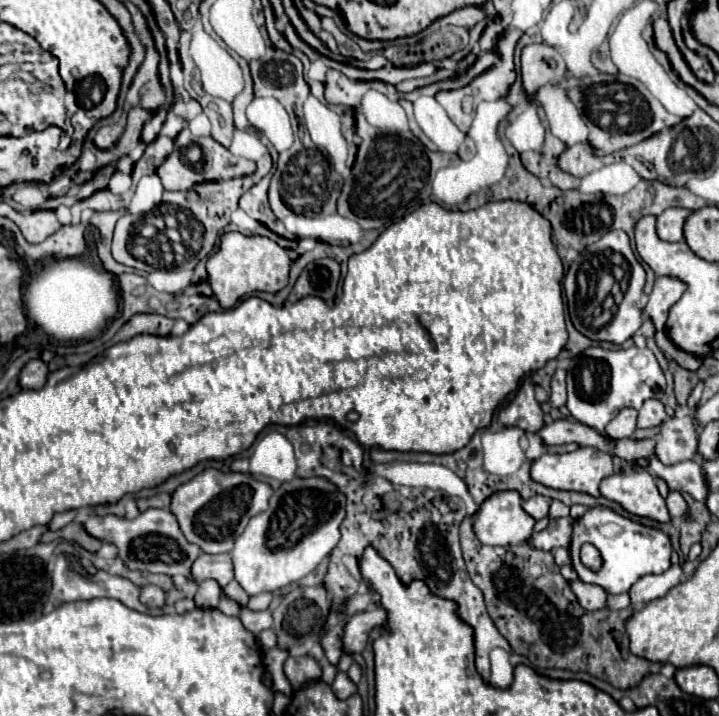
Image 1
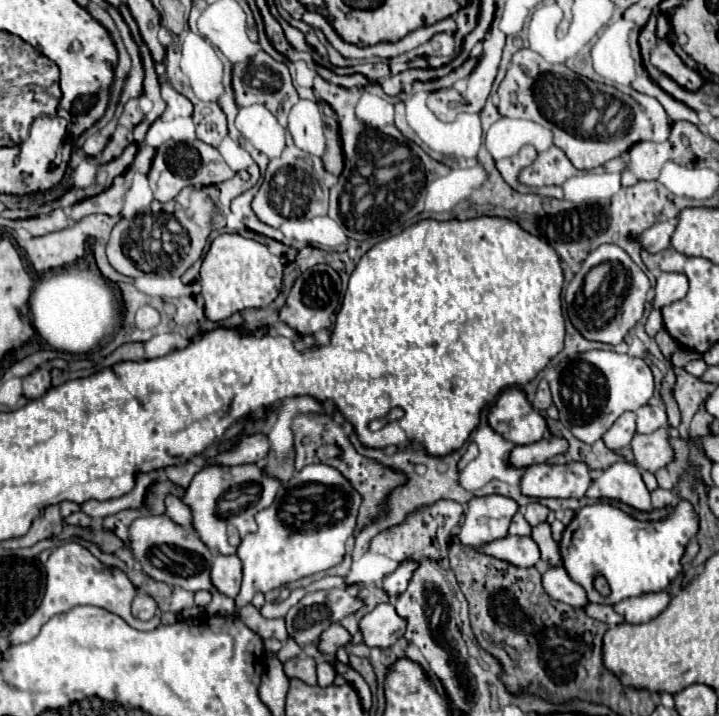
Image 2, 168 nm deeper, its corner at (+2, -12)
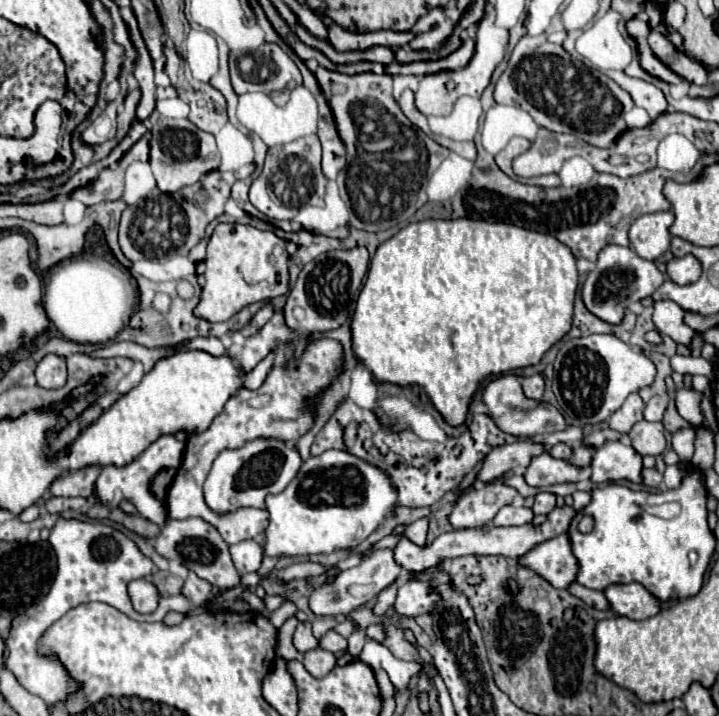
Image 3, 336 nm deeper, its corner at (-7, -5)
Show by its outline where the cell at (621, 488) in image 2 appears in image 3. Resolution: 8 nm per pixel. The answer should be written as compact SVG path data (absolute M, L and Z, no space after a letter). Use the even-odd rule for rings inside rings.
M605 441L593 453L591 481L607 483L607 481L629 479L629 481L639 483L641 469L643 469L641 455L635 453L631 445L623 445L621 441Z

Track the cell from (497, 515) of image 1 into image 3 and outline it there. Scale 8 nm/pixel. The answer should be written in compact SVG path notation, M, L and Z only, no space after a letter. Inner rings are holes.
M501 481L487 483L483 489L467 489L453 503L449 521L455 529L479 527L491 521L503 505L513 503L515 495L517 491Z

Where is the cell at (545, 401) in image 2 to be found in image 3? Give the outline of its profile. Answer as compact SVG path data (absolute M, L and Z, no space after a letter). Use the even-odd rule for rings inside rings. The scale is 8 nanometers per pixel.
M531 375L531 377L523 377L523 379L521 379L521 387L523 387L525 397L539 401L541 395L543 395L545 383L543 383L543 377L541 377L541 375Z

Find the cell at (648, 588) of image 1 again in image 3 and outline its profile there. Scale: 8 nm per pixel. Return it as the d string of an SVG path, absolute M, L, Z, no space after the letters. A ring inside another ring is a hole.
M615 583L603 589L611 611L629 619L647 619L659 611L659 601L639 583Z

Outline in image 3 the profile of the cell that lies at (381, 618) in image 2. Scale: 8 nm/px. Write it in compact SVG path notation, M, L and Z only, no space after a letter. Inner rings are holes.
M407 581L399 587L395 611L405 617L417 617L421 613L433 611L433 607L441 601L441 595L435 591L433 581Z

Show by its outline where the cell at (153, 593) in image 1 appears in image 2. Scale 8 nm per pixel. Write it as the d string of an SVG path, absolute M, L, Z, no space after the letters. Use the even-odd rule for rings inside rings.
M140 592L140 594L134 598L132 612L134 612L136 618L140 618L140 620L150 620L150 618L156 614L156 610L158 610L158 606L156 606L154 598L150 598L148 594L142 594L142 592Z

